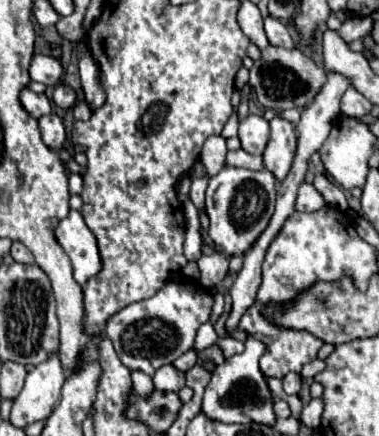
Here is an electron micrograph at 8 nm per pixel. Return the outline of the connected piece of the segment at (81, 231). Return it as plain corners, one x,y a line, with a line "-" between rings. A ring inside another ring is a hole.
69,210
67,218
63,218
57,226
55,226
55,238
59,242
59,246
65,250
65,254
69,256
71,264
73,264
73,278
83,286
91,276
95,276
101,270
101,256
99,256
99,248
97,248
97,240
93,236
93,232
87,228
81,212
77,210

